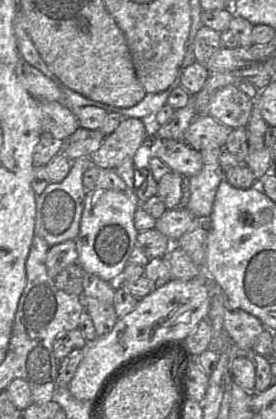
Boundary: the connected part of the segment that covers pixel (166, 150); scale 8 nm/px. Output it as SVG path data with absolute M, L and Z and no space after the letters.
M152 135L142 151L161 159L172 171L186 178L200 172L203 167L201 154L184 141L156 138Z

